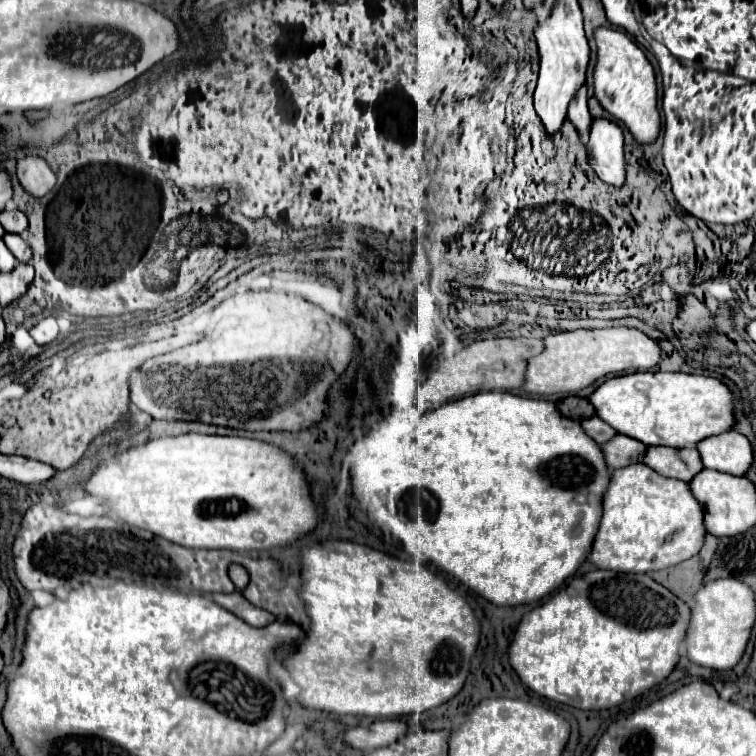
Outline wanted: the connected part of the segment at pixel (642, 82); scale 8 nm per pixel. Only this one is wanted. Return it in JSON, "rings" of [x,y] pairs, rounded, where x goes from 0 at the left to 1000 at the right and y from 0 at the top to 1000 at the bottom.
{"rings":[[[807,36],[786,38],[788,86],[786,86],[786,126],[794,139],[820,163],[831,168],[844,189],[862,189],[873,173],[873,149],[868,128],[868,102],[860,81],[847,60],[823,41]]]}

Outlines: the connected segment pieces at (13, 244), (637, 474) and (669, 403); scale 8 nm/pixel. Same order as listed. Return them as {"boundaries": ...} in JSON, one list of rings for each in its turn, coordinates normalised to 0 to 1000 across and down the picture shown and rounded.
{"boundaries":[[[[8,308],[5,313],[5,321],[11,324],[11,329],[19,335],[19,340],[29,348],[37,348],[40,340],[42,340],[42,332],[40,332],[40,324],[29,316],[29,311],[21,311],[21,308]]],[[[841,612],[812,620],[807,626],[804,644],[796,655],[796,684],[778,731],[778,742],[791,753],[807,753],[820,758],[870,755],[923,734],[931,708],[934,702],[929,697],[929,671],[913,655],[910,642],[905,636],[878,634],[876,628],[868,628],[868,623],[862,623],[860,618]]],[[[844,491],[802,501],[783,522],[778,522],[786,549],[815,567],[820,575],[836,578],[852,589],[918,591],[923,581],[950,575],[971,562],[968,522],[958,507],[944,499]]]]}

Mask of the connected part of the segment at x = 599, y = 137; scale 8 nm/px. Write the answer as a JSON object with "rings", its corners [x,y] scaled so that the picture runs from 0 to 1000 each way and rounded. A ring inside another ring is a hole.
{"rings":[[[783,157],[772,192],[778,200],[778,218],[786,224],[786,229],[799,242],[823,245],[828,218],[823,171],[807,157]]]}

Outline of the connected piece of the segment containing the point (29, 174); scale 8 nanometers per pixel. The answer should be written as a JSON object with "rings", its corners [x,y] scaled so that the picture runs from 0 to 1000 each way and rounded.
{"rings":[[[34,205],[34,208],[24,210],[21,221],[24,221],[24,237],[26,237],[29,247],[45,261],[61,258],[74,242],[74,234],[58,208]]]}

